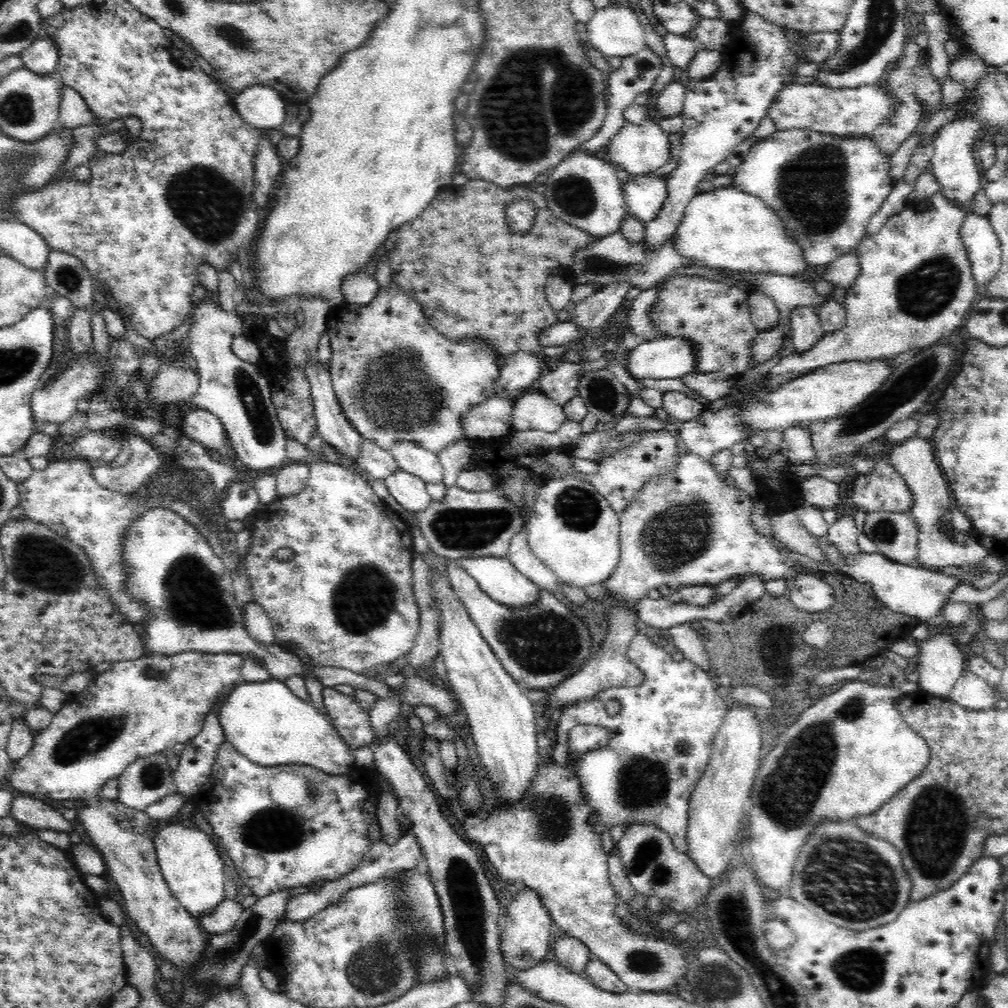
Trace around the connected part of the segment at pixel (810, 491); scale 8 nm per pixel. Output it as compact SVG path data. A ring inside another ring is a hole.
M809 476L799 482L799 496L820 510L834 509L839 503L839 484L822 476Z

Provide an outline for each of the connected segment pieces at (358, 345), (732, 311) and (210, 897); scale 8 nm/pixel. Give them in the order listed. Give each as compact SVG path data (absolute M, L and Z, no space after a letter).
M395 283L386 289L384 287L378 288L376 296L372 302L366 305L357 305L354 303L346 303L339 307L336 311L330 310L328 314L328 324L326 324L326 333L330 337L331 350L331 367L329 368L330 377L332 377L332 387L336 391L336 397L343 406L345 416L354 423L354 427L358 429L363 439L374 441L378 446L384 450L391 450L396 441L416 441L420 443L424 449L438 454L443 451L450 444L457 440L463 439L465 436L461 417L472 410L474 406L492 398L495 395L493 391L493 384L496 382L500 371L496 368L501 356L489 344L481 342L479 338L464 338L460 342L452 342L448 340L443 334L440 334L425 317L423 308L418 304L403 288Z
M700 276L675 277L660 290L656 302L648 310L648 317L654 323L655 330L658 330L662 336L686 337L694 343L694 355L698 357L694 371L700 373L720 371L726 375L736 376L751 368L752 345L759 332L751 319L748 295L737 286L722 284Z
M183 823L173 824L164 827L157 831L154 836L154 842L156 847L156 859L158 859L158 865L160 865L160 871L170 887L170 891L174 894L174 897L184 905L191 915L200 918L202 915L210 914L218 903L224 900L224 865L226 858L222 854L222 851L217 846L216 838L209 831L202 830L196 825L185 826Z

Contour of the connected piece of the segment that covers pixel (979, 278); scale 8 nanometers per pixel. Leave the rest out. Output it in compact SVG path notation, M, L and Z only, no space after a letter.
M970 213L960 230L976 285L988 285L1002 265L1002 247L988 217Z

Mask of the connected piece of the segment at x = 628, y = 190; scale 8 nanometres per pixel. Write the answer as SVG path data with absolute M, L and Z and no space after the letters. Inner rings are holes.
M630 174L626 184L622 185L626 214L644 223L657 218L664 202L668 200L665 178L653 174Z

